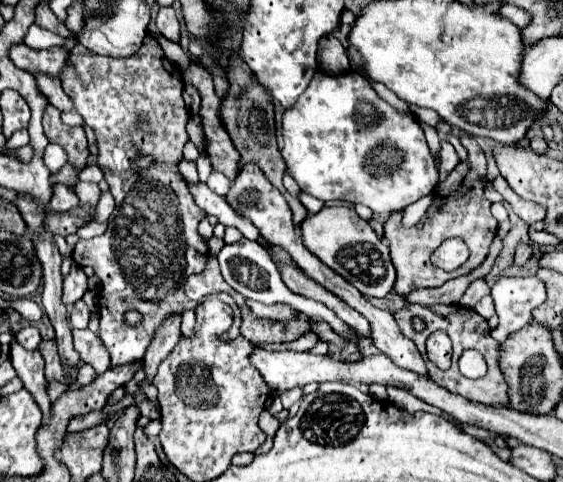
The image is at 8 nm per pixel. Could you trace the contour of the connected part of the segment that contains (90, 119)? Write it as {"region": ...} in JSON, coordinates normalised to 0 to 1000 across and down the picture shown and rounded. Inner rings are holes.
{"region":[[[258,77],[250,102],[247,102],[240,114],[222,118],[222,122],[183,118],[183,114],[172,114],[172,110],[165,110],[165,106],[155,106],[151,98],[144,98],[144,89],[137,89],[137,93],[130,98],[126,114],[123,114],[123,135],[115,135],[115,151],[108,151],[108,176],[112,176],[112,189],[123,197],[123,205],[130,210],[133,230],[147,243],[151,259],[158,259],[158,263],[165,268],[169,284],[172,284],[172,297],[176,297],[176,346],[179,346],[179,355],[183,355],[183,363],[187,363],[187,376],[194,380],[194,396],[197,396],[197,405],[204,409],[204,421],[208,421],[208,425],[204,425],[204,438],[201,438],[197,450],[194,450],[194,471],[190,471],[190,479],[187,479],[183,488],[176,488],[176,492],[165,492],[162,500],[140,500],[140,504],[133,508],[133,517],[130,517],[130,537],[133,537],[137,550],[162,550],[162,554],[169,558],[169,571],[179,579],[179,583],[176,583],[176,604],[172,604],[172,616],[176,616],[176,666],[179,666],[179,670],[176,670],[176,678],[179,678],[176,695],[179,695],[179,707],[187,712],[187,720],[190,720],[190,728],[194,728],[194,737],[197,737],[197,757],[201,757],[201,761],[208,761],[208,757],[226,757],[226,753],[236,753],[236,749],[243,749],[243,745],[254,745],[254,737],[258,737],[258,728],[261,728],[261,720],[265,720],[265,712],[268,712],[268,699],[272,699],[275,678],[279,678],[293,658],[300,658],[304,649],[321,649],[321,645],[329,645],[329,641],[346,641],[346,624],[336,624],[336,620],[329,616],[329,608],[325,608],[325,583],[329,583],[336,571],[357,566],[357,562],[364,558],[368,525],[371,525],[368,500],[361,500],[357,488],[350,483],[350,467],[353,467],[353,459],[361,454],[361,438],[346,425],[346,417],[343,417],[343,409],[339,409],[339,400],[336,400],[329,376],[325,376],[321,363],[314,359],[314,334],[325,330],[321,309],[325,309],[325,301],[336,293],[336,280],[332,280],[332,272],[329,272],[336,234],[332,234],[329,214],[325,214],[325,201],[321,201],[321,193],[325,193],[325,168],[321,168],[318,143],[293,118],[293,110],[290,110],[282,85],[279,85],[279,81],[268,81],[268,77]],[[247,247],[254,247],[254,251],[261,255],[261,263],[247,263]],[[243,322],[268,322],[268,326],[275,330],[275,338],[272,338],[265,351],[240,355],[240,351],[233,351],[233,338],[236,338],[236,330],[240,330]],[[233,641],[240,641],[240,645],[250,649],[250,670],[247,670],[243,678],[229,678],[229,674],[222,670],[222,649],[233,645]]]}

